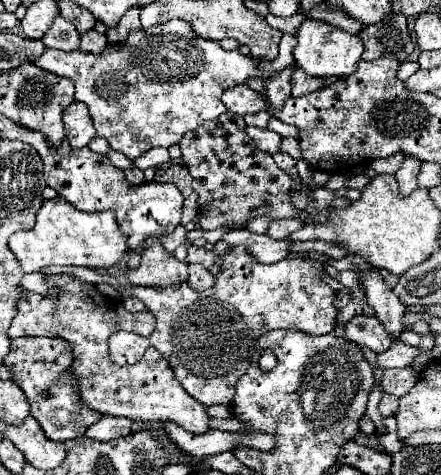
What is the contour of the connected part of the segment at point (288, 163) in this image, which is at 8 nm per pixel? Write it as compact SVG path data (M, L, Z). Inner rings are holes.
M286 152L274 154L274 162L276 162L276 166L278 166L280 170L284 170L284 172L288 172L288 170L292 170L292 168L296 166L296 160L294 160L292 156L288 156Z

